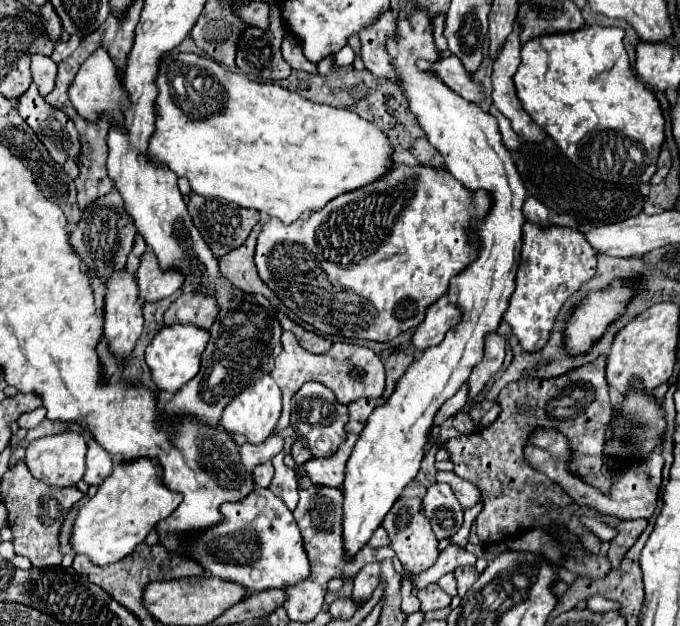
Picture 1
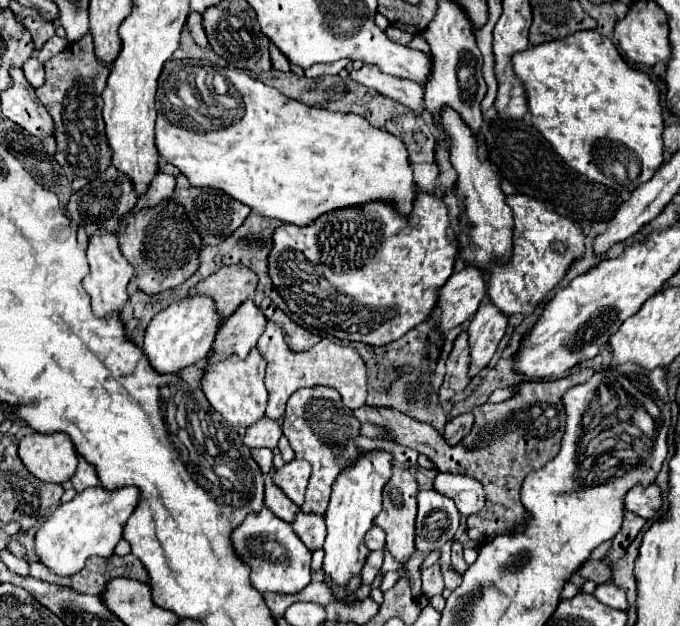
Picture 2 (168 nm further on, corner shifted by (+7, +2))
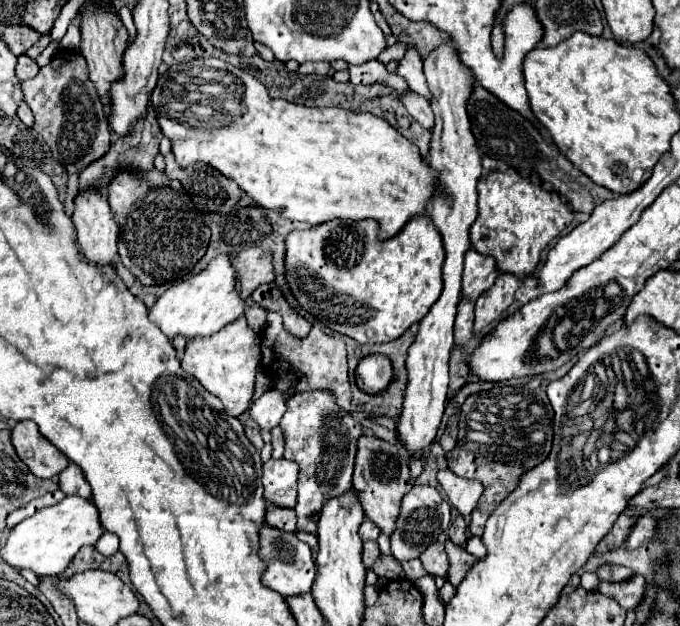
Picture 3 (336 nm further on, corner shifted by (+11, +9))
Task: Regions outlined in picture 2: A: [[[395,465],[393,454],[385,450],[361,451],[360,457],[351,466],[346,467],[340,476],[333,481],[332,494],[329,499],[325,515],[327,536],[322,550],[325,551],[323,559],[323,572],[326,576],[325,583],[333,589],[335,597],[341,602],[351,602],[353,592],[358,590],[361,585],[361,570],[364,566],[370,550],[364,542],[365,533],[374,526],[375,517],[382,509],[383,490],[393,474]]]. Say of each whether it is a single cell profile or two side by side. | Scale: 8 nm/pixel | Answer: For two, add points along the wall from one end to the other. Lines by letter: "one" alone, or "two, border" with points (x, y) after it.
A: one

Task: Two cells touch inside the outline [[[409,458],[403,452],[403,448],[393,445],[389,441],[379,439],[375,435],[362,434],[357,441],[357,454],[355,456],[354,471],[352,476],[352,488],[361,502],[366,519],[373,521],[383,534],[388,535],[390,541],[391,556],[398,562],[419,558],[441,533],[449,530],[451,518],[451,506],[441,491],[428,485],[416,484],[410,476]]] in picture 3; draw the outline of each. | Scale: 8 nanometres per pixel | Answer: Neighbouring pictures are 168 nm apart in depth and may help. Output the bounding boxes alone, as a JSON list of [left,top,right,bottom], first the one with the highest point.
[[352,435,415,536],[389,484,451,562]]

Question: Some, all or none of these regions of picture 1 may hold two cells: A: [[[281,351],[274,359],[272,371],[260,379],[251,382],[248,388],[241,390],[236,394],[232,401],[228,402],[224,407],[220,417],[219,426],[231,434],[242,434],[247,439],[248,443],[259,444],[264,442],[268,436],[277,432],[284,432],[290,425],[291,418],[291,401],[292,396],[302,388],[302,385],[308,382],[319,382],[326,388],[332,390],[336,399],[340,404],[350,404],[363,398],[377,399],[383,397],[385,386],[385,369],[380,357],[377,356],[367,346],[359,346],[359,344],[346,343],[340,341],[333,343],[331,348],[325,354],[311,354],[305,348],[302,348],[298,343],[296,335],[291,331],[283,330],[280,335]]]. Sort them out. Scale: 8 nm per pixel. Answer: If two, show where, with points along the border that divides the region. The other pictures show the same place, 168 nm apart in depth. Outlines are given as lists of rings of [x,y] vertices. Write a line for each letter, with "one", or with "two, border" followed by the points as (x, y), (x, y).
A: two, border (270, 373), (279, 388), (282, 400), (275, 430)

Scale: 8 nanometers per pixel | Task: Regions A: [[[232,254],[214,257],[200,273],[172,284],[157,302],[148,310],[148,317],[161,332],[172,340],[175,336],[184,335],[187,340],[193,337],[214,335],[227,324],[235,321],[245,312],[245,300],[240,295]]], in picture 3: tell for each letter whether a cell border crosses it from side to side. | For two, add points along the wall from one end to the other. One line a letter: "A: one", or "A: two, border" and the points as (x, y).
A: one

